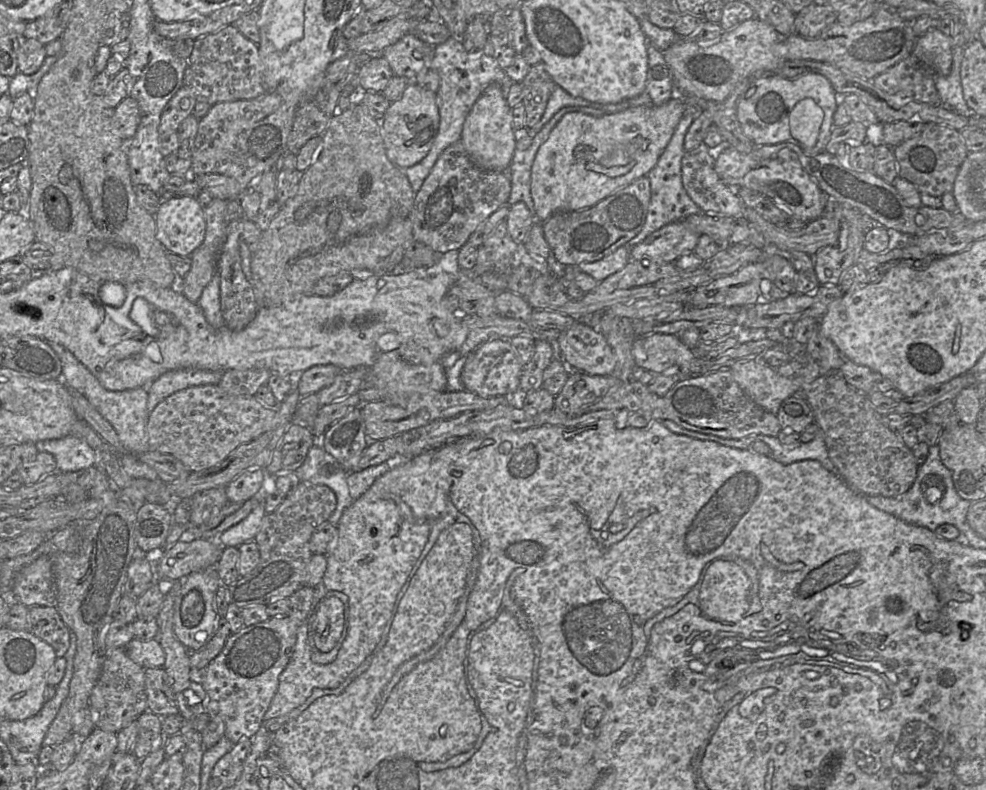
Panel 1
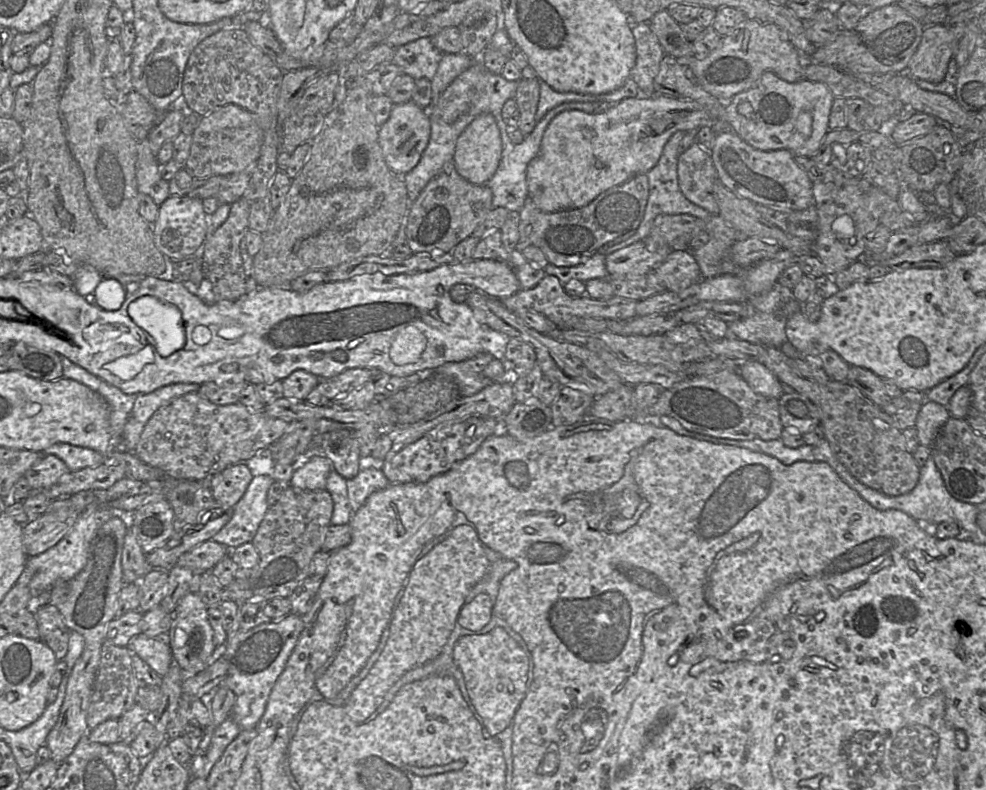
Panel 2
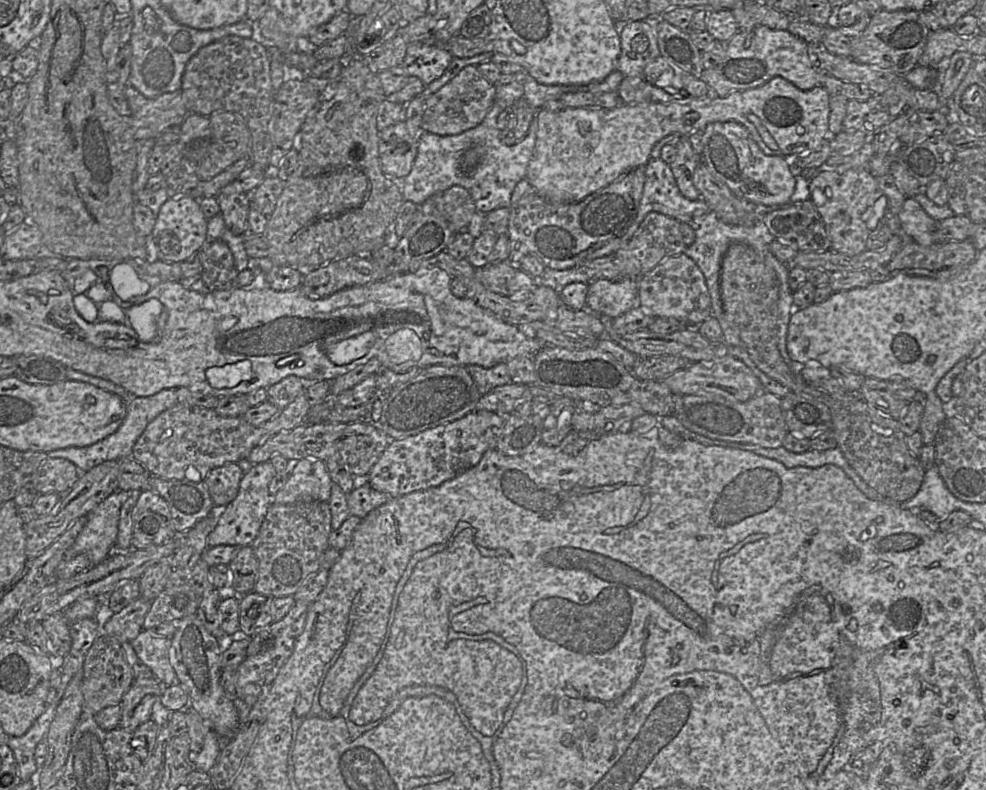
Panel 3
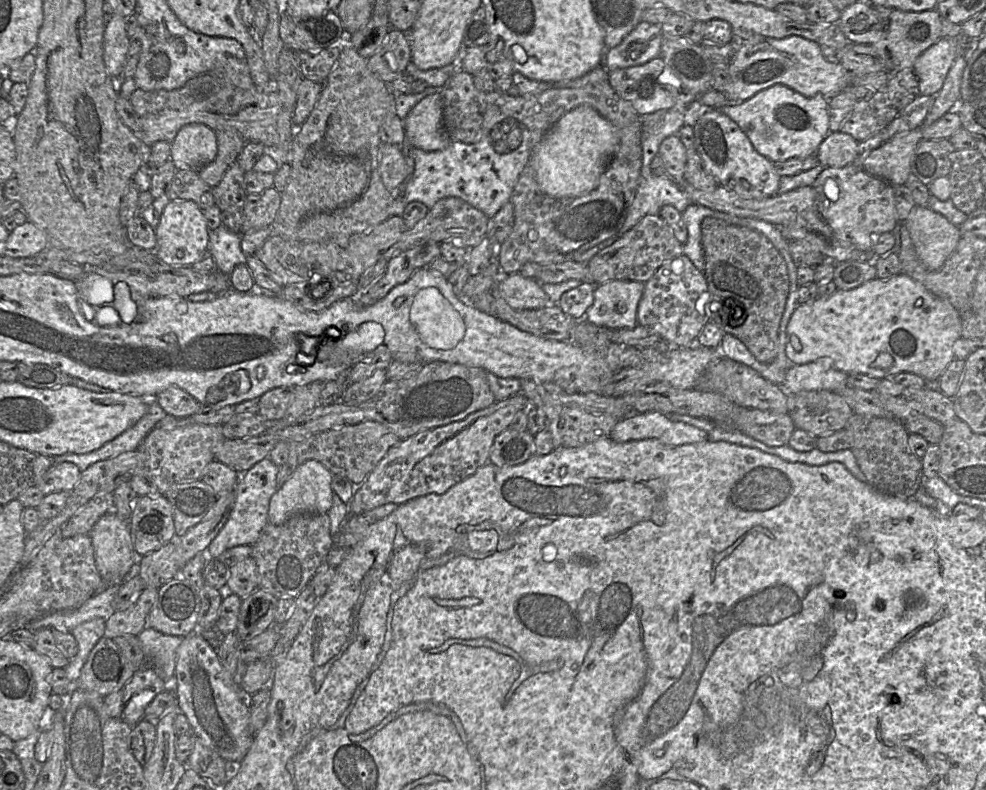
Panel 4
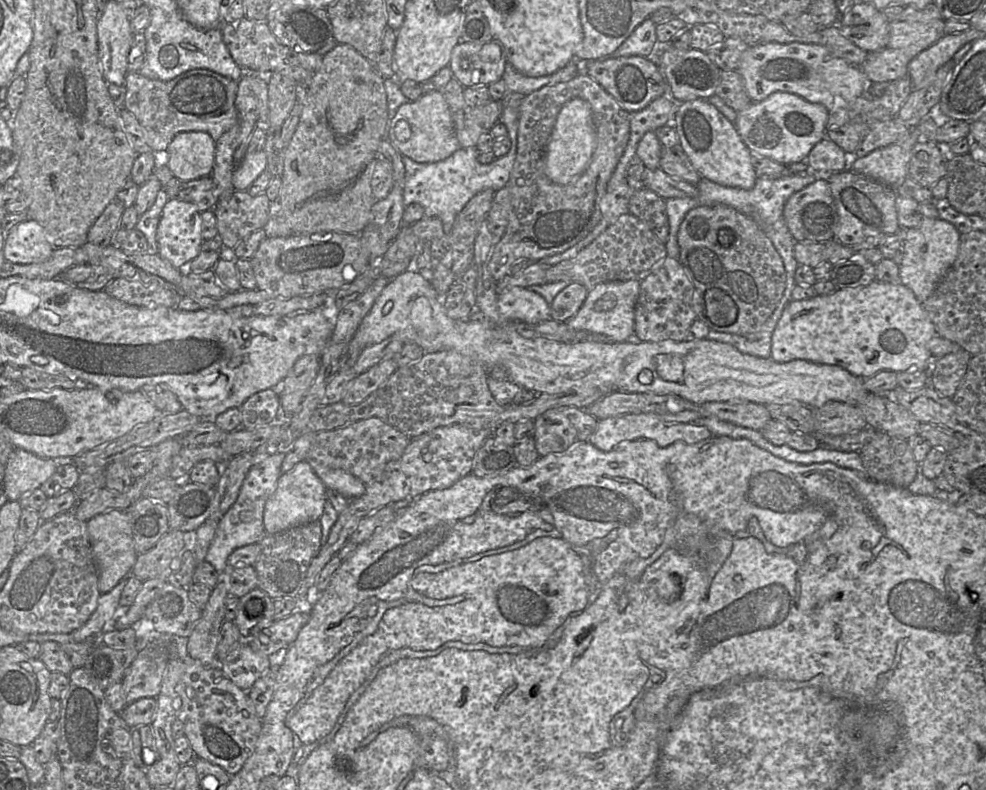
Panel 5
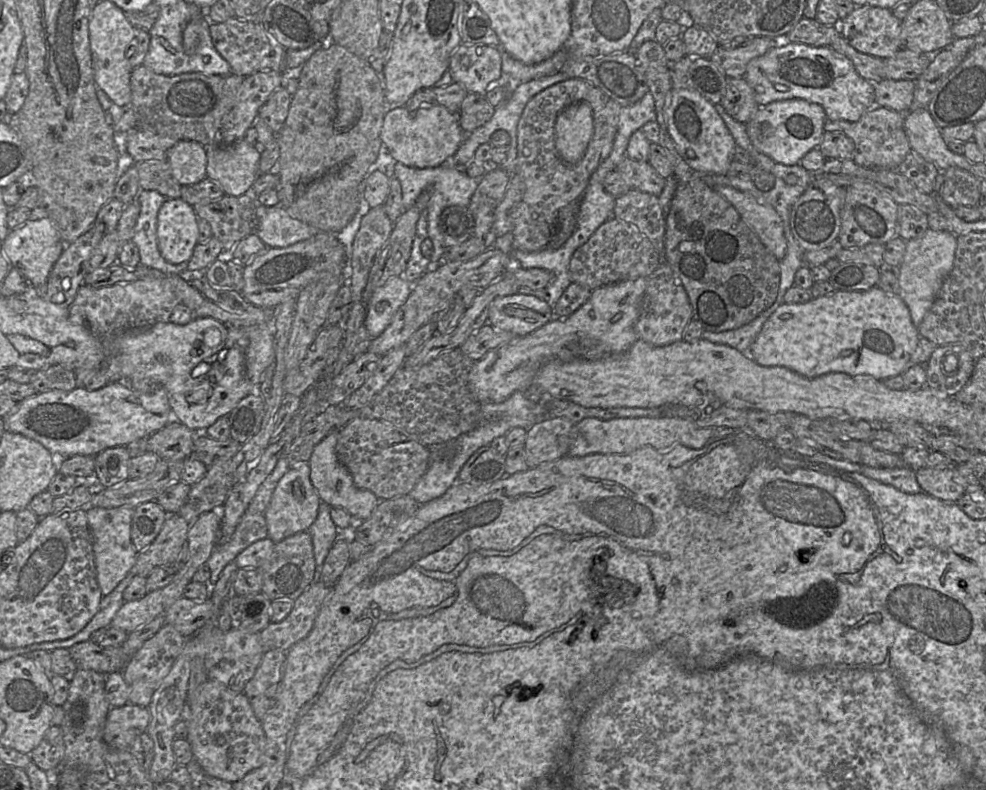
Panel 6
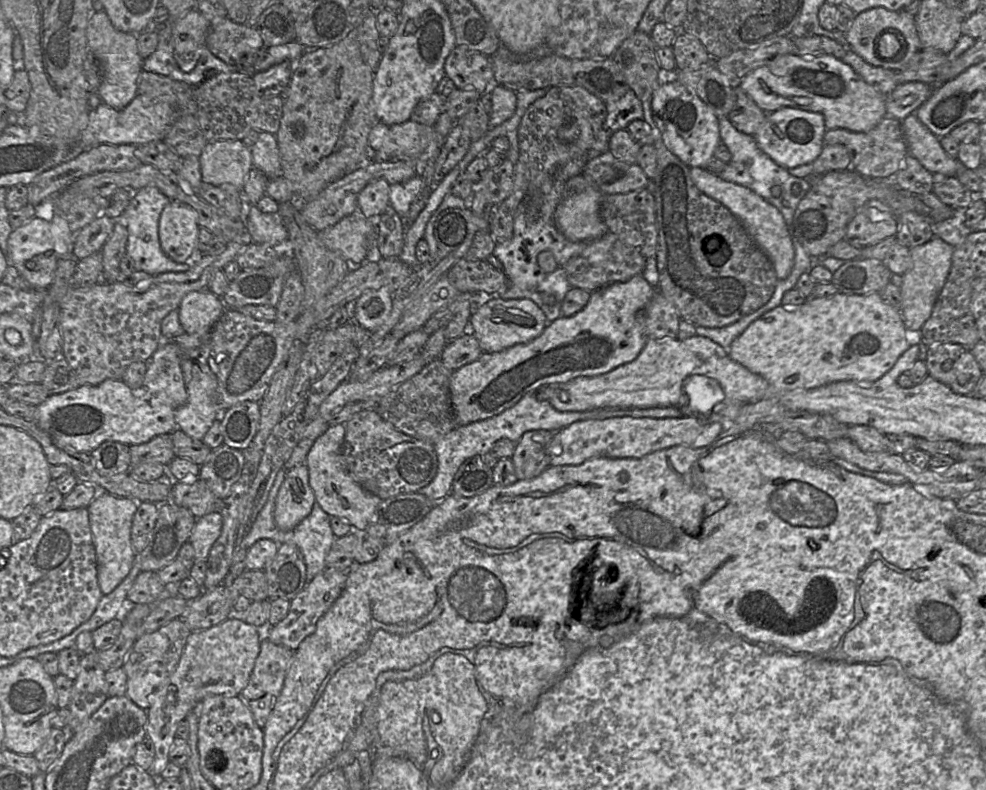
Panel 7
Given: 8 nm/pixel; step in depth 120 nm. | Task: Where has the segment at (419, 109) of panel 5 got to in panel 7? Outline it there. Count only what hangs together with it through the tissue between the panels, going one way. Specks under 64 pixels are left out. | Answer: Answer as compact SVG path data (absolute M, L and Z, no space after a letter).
M411 119L395 125L377 122L369 132L368 145L374 150L377 160L399 159L412 162L420 169L423 162L426 162L430 157L437 157L439 153L434 127L420 124Z

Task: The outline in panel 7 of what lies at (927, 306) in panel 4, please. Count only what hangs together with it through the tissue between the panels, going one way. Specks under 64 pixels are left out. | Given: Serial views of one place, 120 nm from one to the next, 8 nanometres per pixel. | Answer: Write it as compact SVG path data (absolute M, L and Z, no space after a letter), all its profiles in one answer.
M877 292L864 295L847 295L836 293L830 297L810 297L801 305L775 307L753 321L747 329L739 335L727 350L728 356L747 368L750 372L762 376L778 390L789 391L795 389L813 389L832 382L852 380L860 382L874 382L889 371L897 359L910 347L906 339L906 327L899 311L884 302Z

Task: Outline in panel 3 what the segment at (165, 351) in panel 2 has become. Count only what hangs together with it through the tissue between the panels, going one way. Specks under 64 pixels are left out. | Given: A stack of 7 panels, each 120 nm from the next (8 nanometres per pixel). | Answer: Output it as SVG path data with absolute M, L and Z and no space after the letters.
M152 298L124 310L139 341L149 343L157 338L157 320L163 309L164 306L158 299Z

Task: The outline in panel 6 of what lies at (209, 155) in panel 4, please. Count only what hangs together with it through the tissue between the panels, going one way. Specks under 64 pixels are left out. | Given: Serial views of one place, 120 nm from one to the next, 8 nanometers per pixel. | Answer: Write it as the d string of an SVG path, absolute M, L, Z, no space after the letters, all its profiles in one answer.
M178 141L167 150L165 160L181 186L196 184L206 177L206 148L198 142Z

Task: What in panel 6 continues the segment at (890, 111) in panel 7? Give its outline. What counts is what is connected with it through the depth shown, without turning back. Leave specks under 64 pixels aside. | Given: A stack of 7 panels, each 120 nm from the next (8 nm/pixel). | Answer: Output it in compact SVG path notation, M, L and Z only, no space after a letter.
M883 79L874 84L875 104L899 113L910 111L915 89L913 80Z

